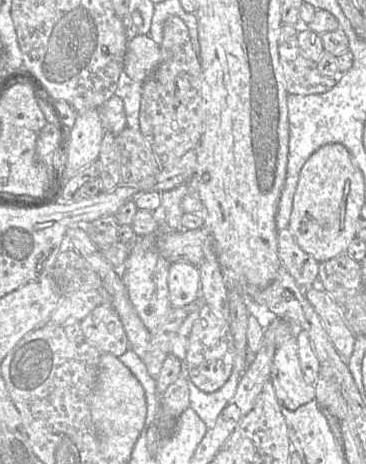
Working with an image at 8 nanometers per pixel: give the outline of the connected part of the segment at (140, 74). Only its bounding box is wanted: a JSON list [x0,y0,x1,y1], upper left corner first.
[124,35,160,83]

